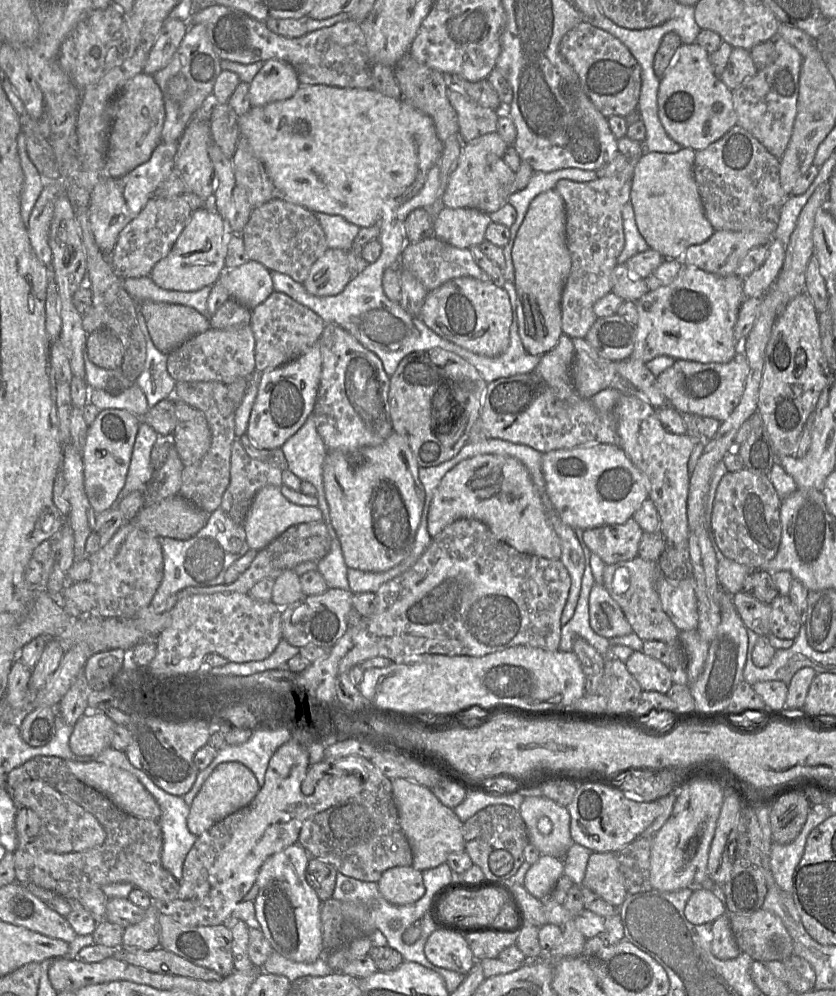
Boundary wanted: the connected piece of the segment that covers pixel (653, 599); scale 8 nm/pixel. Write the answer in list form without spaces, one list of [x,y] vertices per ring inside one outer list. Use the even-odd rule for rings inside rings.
[[[636,557],[629,561],[606,565],[603,585],[620,606],[633,632],[643,641],[677,642],[680,631],[664,612],[656,581],[660,569],[657,562]]]

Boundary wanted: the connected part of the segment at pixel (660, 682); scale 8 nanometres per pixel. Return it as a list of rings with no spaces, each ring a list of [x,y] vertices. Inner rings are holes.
[[[634,651],[625,665],[643,691],[666,694],[674,684],[670,668],[641,651]]]

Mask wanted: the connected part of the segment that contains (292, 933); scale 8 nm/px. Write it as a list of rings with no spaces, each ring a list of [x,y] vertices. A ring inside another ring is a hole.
[[[298,843],[271,856],[260,868],[256,883],[259,892],[254,908],[257,922],[271,948],[284,958],[313,963],[324,956],[321,907],[323,901],[306,879],[310,855]]]

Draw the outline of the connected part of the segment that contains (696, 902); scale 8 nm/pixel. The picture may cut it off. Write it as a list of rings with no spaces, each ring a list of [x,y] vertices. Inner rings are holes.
[[[700,889],[689,898],[684,914],[688,921],[699,925],[713,922],[726,913],[726,906],[710,890]]]

